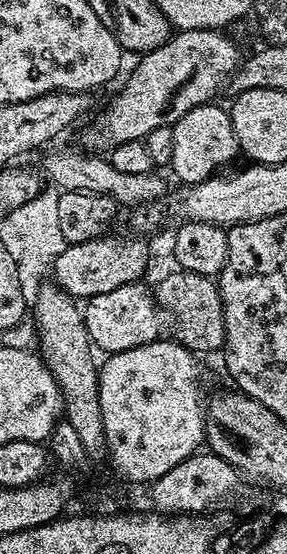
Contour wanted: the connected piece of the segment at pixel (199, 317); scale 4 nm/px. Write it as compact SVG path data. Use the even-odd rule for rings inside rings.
M174 270L159 285L154 285L156 304L168 317L175 319L174 339L193 353L215 352L227 343L225 338L225 314L221 306L219 285L212 277Z

